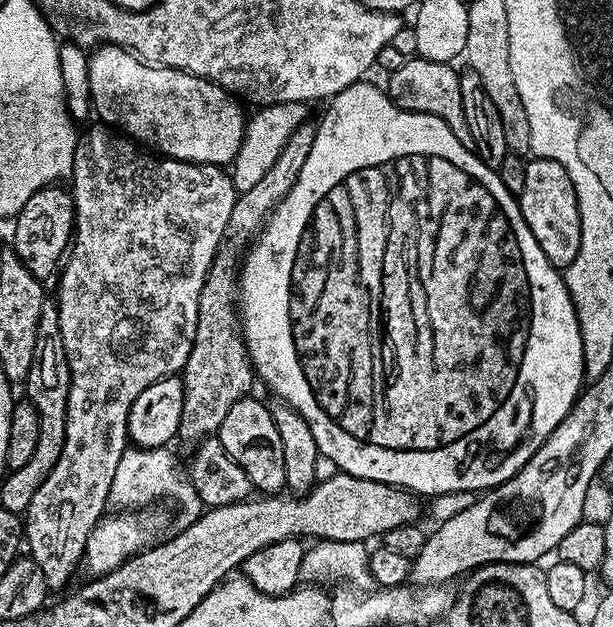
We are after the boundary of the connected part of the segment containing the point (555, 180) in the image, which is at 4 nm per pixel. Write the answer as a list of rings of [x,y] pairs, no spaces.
[[[528,158],[525,189],[517,198],[521,217],[525,217],[529,233],[533,233],[537,245],[541,245],[541,253],[549,257],[554,267],[567,268],[581,249],[581,217],[577,193],[573,189],[573,181],[569,181],[569,173],[565,173],[565,165],[548,159]]]

